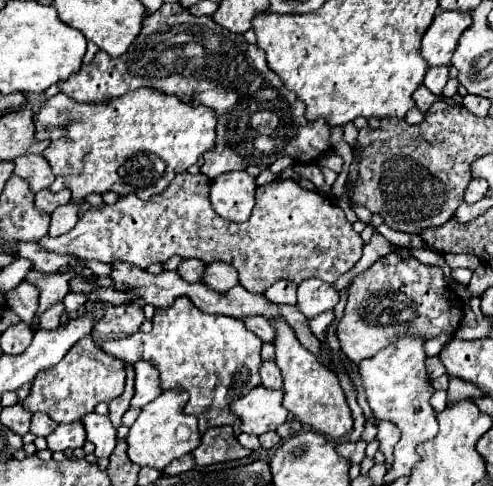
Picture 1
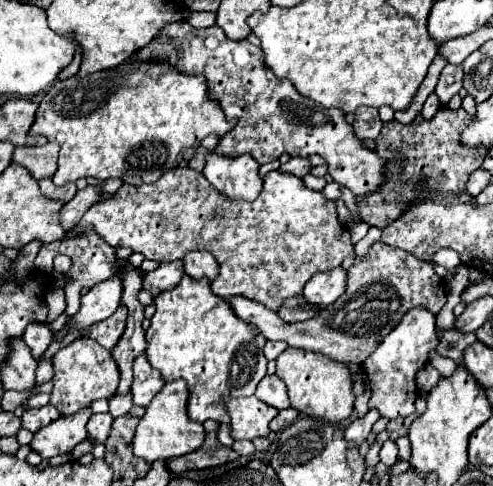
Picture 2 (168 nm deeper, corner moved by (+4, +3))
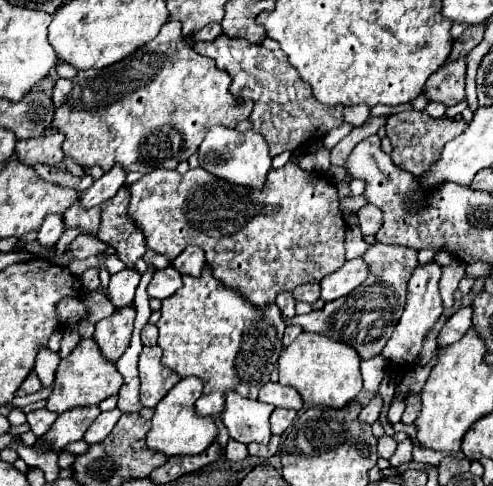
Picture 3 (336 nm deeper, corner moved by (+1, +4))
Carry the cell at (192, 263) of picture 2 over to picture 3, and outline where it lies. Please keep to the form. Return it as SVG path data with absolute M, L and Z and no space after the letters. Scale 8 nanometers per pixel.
M187 246L177 260L171 262L181 274L189 274L189 276L199 276L203 266L205 266L205 252L199 246Z

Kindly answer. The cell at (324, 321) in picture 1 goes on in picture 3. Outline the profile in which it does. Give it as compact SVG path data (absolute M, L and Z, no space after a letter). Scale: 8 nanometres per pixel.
M291 162L279 170L271 170L261 190L227 184L225 180L207 174L203 168L195 168L185 174L179 174L177 170L155 170L131 184L129 192L129 218L143 230L149 250L159 252L173 262L189 244L203 248L215 280L229 290L239 292L253 306L273 304L279 292L291 292L299 284L321 282L345 262L343 240L347 228L339 210L335 186L327 174L315 170L307 172Z

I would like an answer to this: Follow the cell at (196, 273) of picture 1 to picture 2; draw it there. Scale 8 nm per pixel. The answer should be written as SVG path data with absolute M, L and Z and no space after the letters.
M182 261L160 263L154 271L144 275L144 289L156 297L158 293L164 293L164 291L176 287L178 281L182 279L182 275L184 275Z

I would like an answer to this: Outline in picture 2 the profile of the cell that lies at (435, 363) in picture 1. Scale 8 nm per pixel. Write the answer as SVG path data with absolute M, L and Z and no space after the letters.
M454 329L444 331L442 341L438 345L438 353L454 359L458 365L464 361L464 349L476 341L474 333L456 333Z

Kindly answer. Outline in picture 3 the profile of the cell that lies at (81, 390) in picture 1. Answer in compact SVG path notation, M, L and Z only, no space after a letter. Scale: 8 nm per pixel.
M81 340L73 348L73 352L61 360L55 372L53 392L47 398L47 408L61 414L77 406L99 404L101 400L115 396L121 386L123 386L123 376L117 372L115 364L111 364L109 360L103 360L103 354L99 354L99 346L93 340Z

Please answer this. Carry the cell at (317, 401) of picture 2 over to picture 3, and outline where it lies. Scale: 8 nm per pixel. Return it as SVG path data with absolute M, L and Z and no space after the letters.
M301 332L289 348L281 354L277 362L279 382L287 386L295 386L301 394L305 406L327 406L327 408L343 408L351 404L361 392L363 380L359 372L359 354L347 344L339 344L327 336Z

